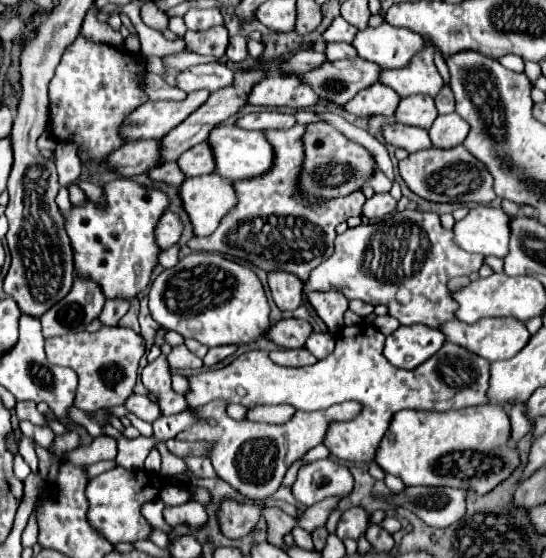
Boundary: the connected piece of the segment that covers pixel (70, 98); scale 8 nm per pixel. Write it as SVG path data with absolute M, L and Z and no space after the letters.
M78 34L78 38L64 50L62 62L50 86L50 136L56 142L74 144L82 164L94 162L106 168L106 158L112 150L124 144L120 128L136 106L148 100L142 90L144 66L138 56L118 50L106 42L92 42Z

